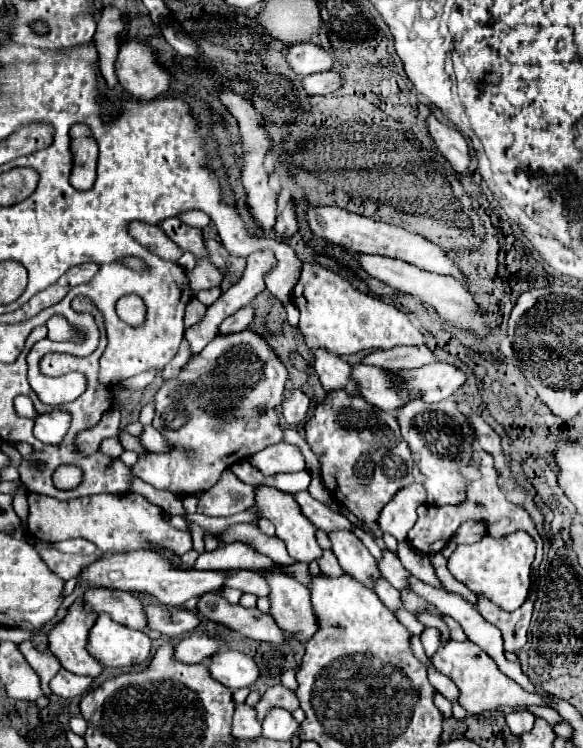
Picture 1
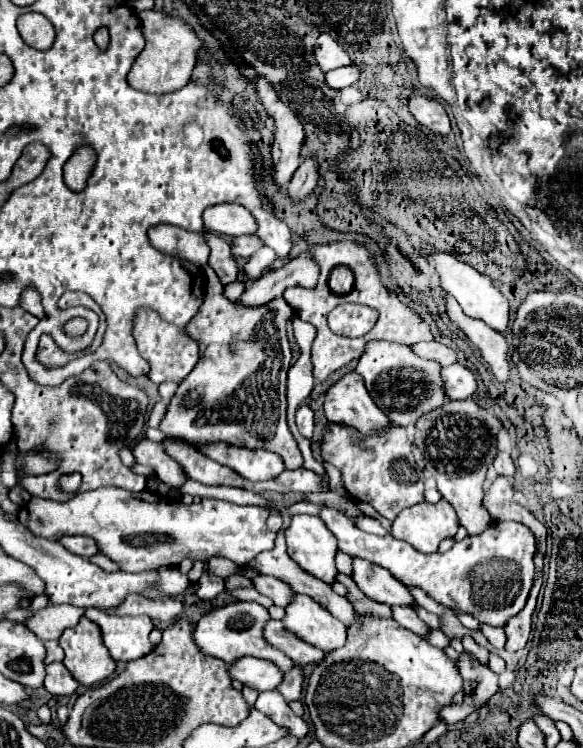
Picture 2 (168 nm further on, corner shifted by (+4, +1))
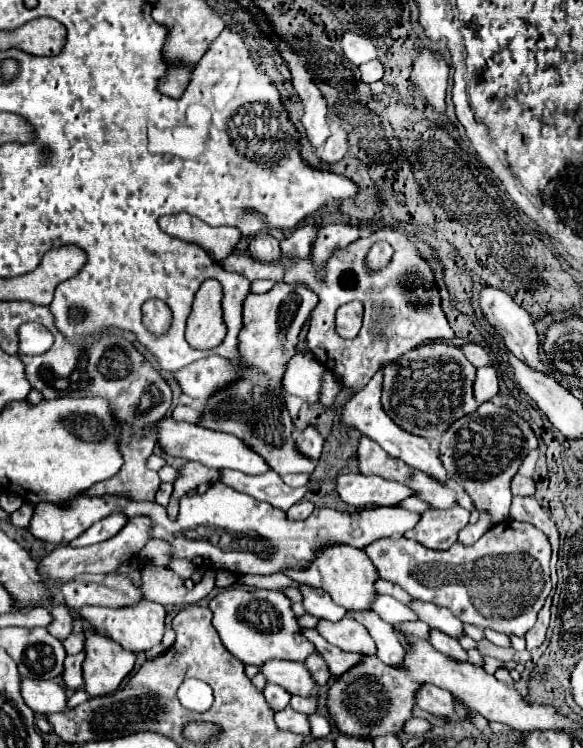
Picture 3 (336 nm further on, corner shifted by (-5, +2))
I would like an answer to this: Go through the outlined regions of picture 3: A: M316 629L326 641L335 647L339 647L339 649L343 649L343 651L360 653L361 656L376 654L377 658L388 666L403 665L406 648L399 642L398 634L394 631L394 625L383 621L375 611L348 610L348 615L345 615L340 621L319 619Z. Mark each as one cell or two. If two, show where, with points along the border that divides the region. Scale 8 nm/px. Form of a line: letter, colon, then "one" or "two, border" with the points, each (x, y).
A: two, border (347, 616), (356, 620), (366, 630), (374, 643), (376, 653)

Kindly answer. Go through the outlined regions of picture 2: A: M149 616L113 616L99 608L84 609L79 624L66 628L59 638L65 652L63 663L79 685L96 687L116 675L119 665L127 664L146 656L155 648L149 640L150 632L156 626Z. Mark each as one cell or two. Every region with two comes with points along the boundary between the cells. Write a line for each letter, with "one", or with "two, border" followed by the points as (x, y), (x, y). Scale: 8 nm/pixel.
A: two, border (83, 617), (87, 617), (97, 625), (106, 650), (118, 665)

